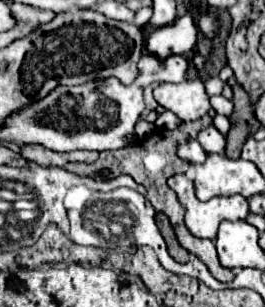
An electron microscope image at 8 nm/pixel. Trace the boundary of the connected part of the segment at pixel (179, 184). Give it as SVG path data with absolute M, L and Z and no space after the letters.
M171 175L167 185L177 193L185 205L185 225L191 235L199 239L213 241L217 237L217 227L221 221L241 221L249 215L247 199L243 197L213 197L213 201L199 201L195 195L195 185L185 175Z

